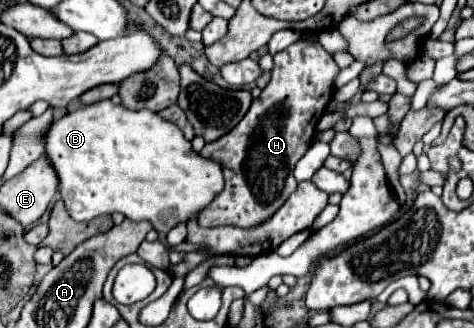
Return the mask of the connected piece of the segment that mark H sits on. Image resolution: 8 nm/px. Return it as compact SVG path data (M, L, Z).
M306 36L274 56L272 80L262 94L252 100L240 124L220 140L206 144L200 152L202 158L218 160L226 180L224 190L196 214L200 226L256 228L276 214L298 188L292 174L294 164L312 144L316 124L334 94L332 82L338 70L334 58L324 52L320 44L308 42Z

